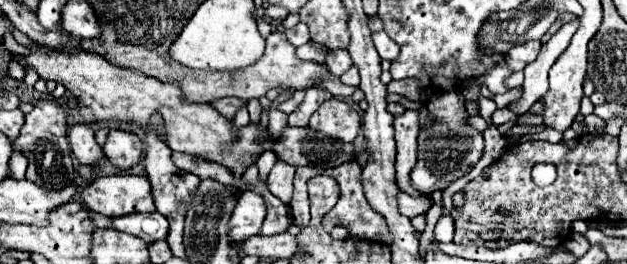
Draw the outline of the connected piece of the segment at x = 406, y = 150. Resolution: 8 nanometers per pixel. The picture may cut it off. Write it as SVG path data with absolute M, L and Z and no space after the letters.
M405 111L403 115L395 117L395 139L397 139L397 187L399 191L413 195L413 197L425 197L431 201L431 195L419 193L411 187L409 173L415 167L417 161L417 135L419 135L419 113L417 111Z

